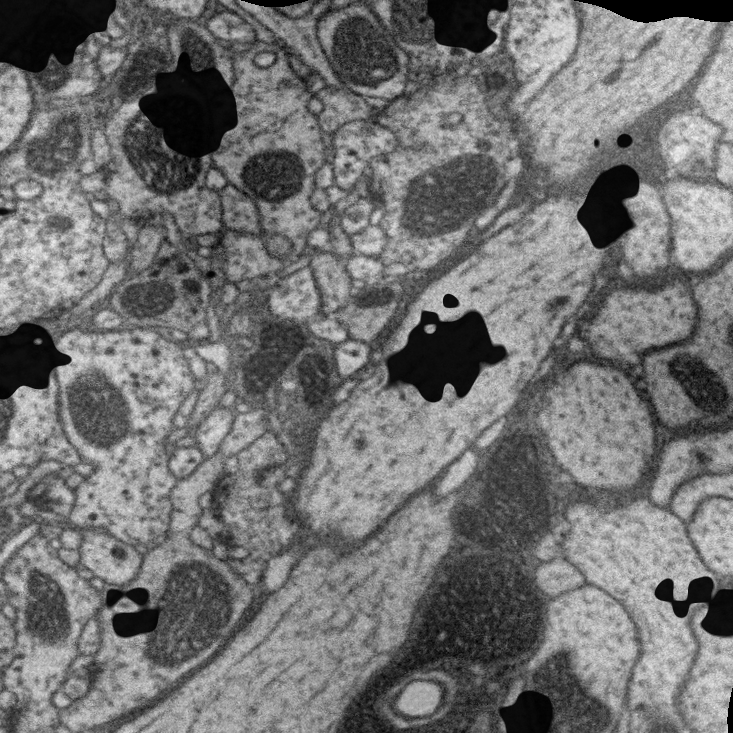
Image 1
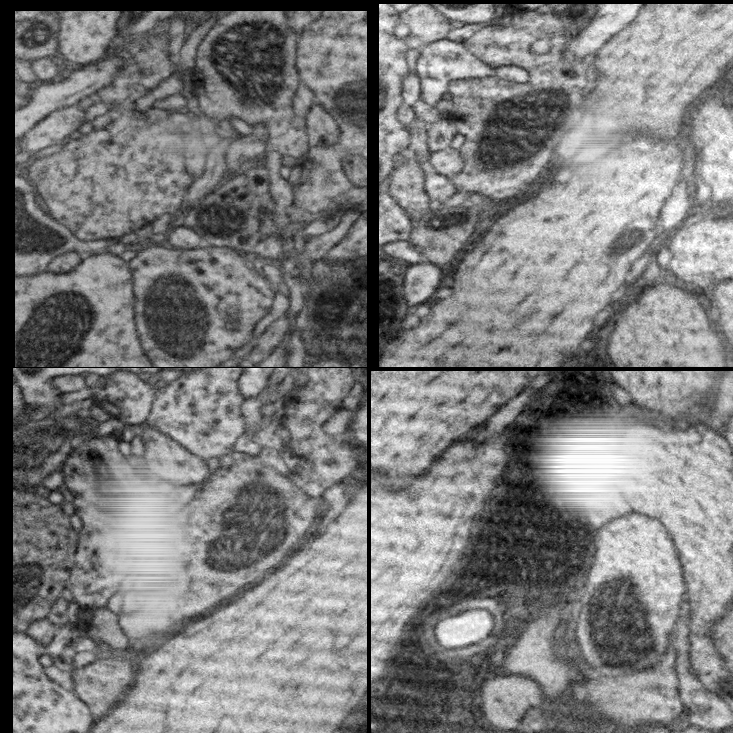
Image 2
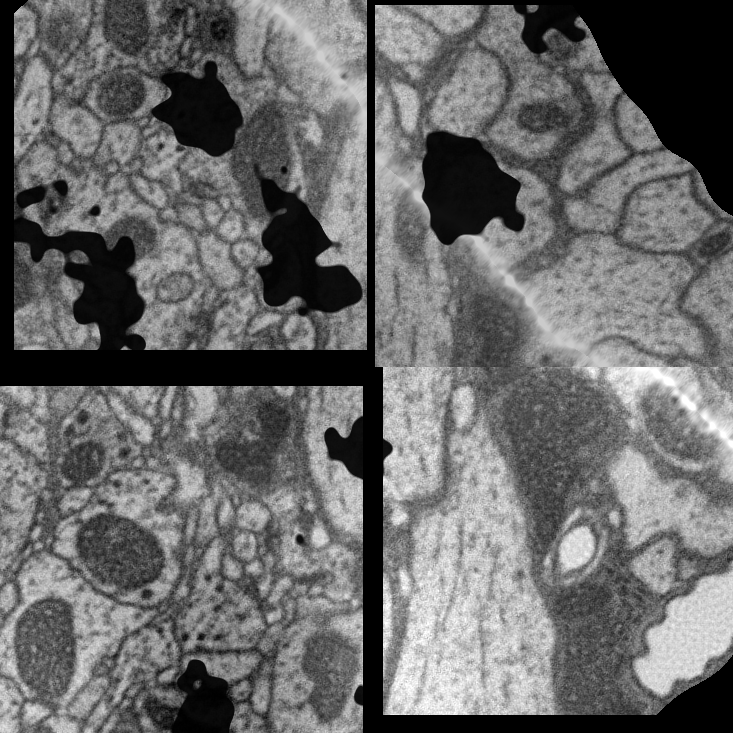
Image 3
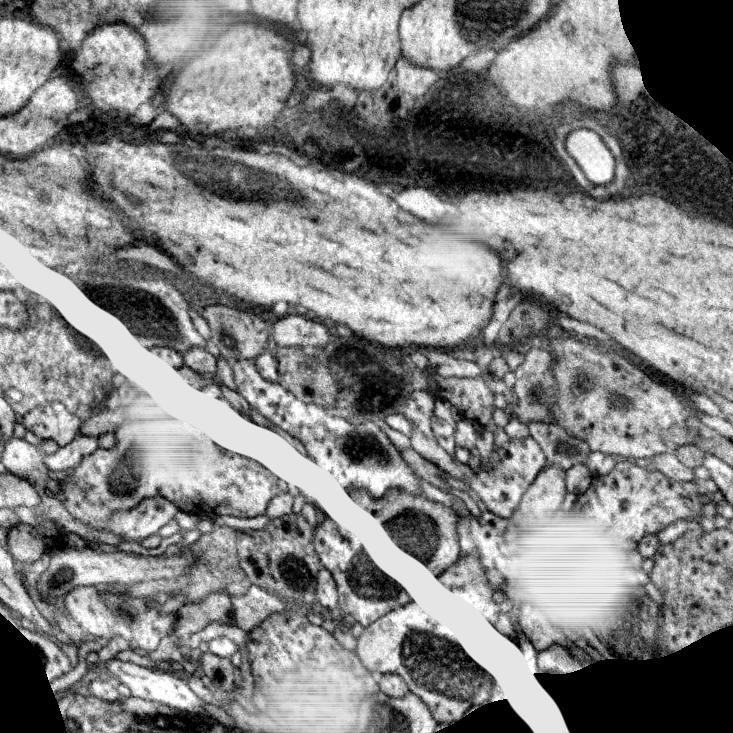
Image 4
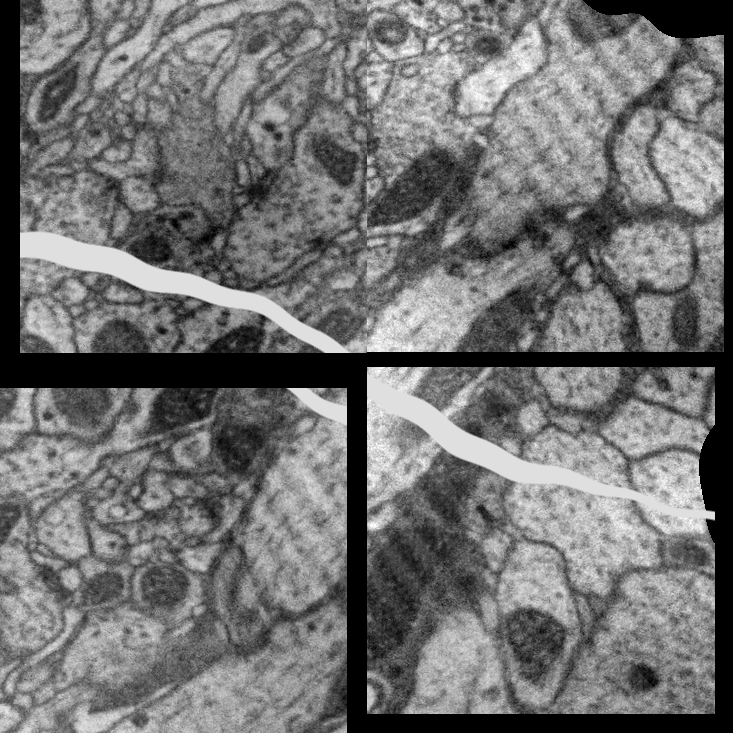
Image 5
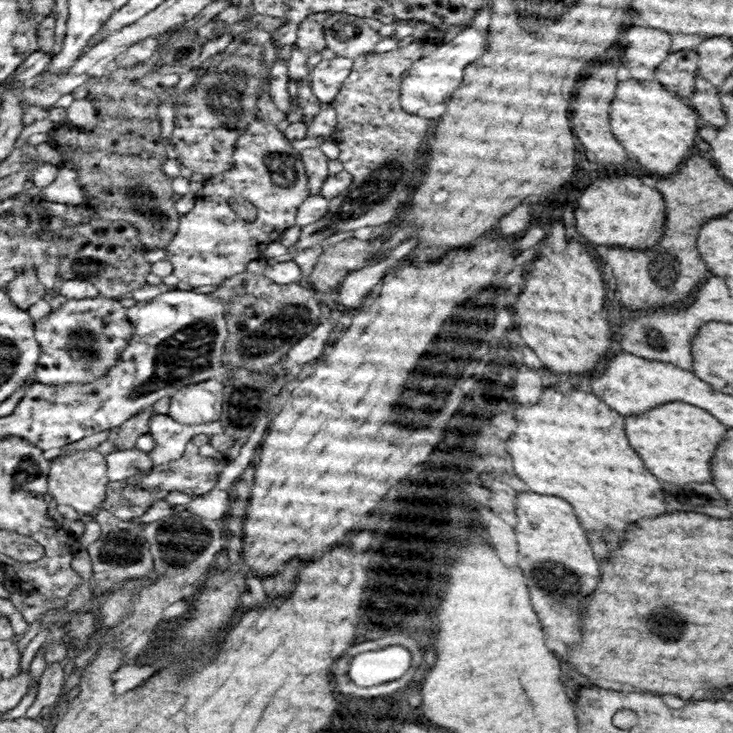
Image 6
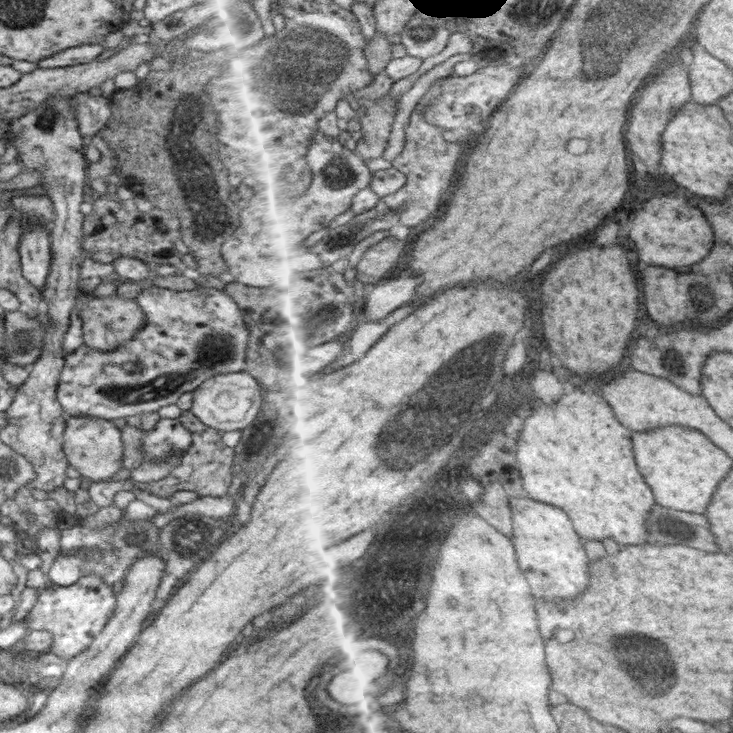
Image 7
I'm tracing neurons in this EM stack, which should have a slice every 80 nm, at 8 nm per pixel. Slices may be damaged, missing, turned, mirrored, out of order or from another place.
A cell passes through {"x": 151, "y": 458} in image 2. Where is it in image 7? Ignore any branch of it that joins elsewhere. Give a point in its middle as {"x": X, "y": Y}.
{"x": 94, "y": 445}

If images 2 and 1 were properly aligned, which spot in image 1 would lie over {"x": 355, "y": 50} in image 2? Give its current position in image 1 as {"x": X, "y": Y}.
{"x": 264, "y": 125}

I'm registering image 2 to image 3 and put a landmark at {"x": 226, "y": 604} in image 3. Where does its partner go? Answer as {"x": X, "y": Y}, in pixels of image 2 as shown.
{"x": 213, "y": 412}

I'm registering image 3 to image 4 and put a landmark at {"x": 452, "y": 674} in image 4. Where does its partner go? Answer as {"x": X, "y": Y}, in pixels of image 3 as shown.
{"x": 40, "y": 653}

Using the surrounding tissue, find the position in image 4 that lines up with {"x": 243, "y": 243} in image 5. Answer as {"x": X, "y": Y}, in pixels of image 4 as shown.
{"x": 252, "y": 502}

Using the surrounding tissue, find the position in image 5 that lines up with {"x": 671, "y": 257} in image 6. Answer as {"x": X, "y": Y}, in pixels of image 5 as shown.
{"x": 692, "y": 296}

